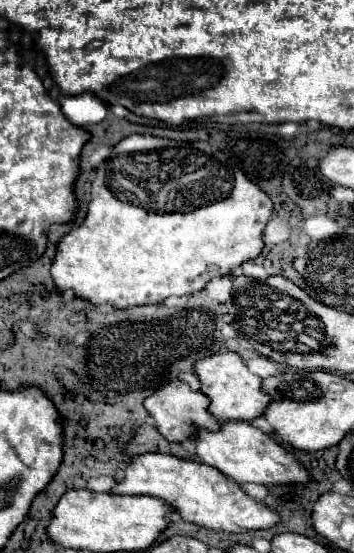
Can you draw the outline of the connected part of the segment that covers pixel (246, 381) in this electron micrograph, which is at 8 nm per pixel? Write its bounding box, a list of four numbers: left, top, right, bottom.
[195,350,271,422]

